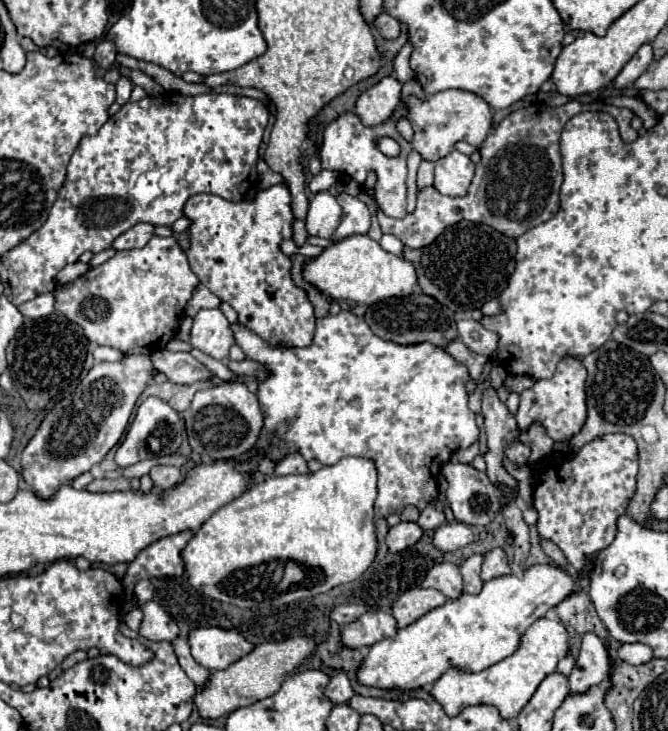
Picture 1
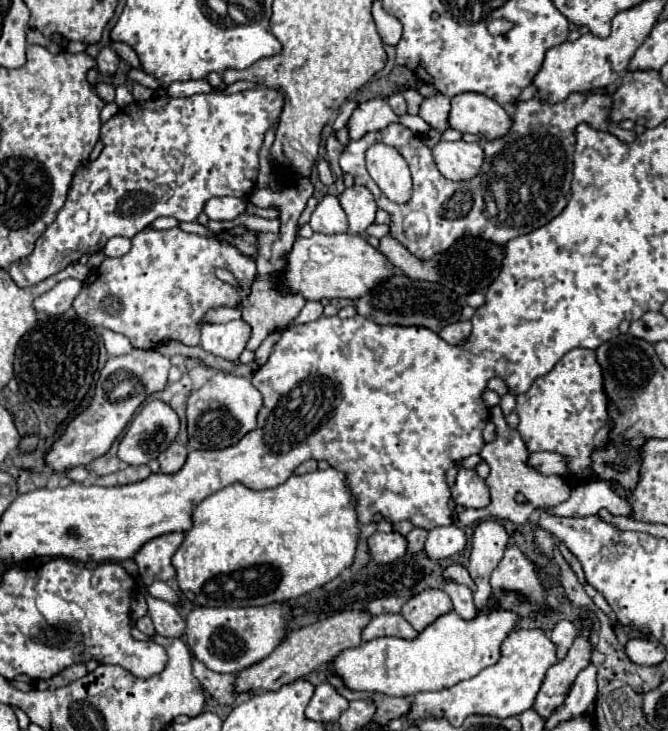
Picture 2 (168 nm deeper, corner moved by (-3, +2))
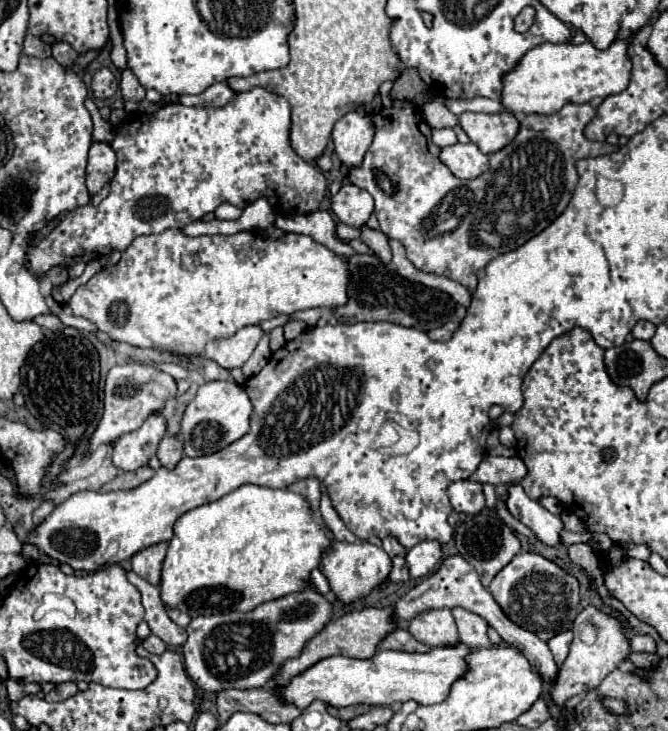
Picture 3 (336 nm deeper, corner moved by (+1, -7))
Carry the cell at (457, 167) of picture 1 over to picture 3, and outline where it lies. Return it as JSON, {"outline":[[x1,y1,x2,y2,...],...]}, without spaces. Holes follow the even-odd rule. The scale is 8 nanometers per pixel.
{"outline":[[457,142,455,146,443,148,441,150,441,160,461,180,477,178,489,168,489,156,483,154,473,142,467,142,467,144]]}

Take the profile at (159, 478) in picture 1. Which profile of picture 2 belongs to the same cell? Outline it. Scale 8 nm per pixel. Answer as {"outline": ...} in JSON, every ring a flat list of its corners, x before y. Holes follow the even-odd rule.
{"outline":[[173,443,165,453,161,453,157,459,159,459,159,465,161,465,161,473,165,475,173,475,177,471,181,471,181,467,185,465,185,459,187,459,187,447,179,445,179,443]]}

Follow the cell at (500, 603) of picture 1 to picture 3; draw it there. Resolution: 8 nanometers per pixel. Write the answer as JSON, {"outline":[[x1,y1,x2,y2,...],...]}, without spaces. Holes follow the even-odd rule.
{"outline":[[459,642,455,648,433,648,427,654,409,652,377,652,373,658,357,660,347,656,329,656,293,676,287,686,275,688,283,702,291,702,297,708,307,708,313,700,321,700,335,708,353,704,389,706,415,700,419,704,437,704,449,696,451,684,465,672,465,654,469,648]]}

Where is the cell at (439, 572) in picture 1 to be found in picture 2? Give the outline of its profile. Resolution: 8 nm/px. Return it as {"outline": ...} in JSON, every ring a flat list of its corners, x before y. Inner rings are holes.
{"outline":[[447,581,445,589,443,589,451,601,453,601,453,609,463,617,463,619,473,619,477,609,473,605,473,591,467,585,455,583,455,581]]}

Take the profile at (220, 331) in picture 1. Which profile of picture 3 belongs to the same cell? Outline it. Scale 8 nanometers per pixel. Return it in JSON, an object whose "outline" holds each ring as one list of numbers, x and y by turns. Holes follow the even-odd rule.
{"outline":[[245,326,229,338,219,338,209,342,205,346,205,356,215,360,219,366,227,370,241,368,249,360,249,356,253,354,255,346,263,336,265,332,259,326]]}

